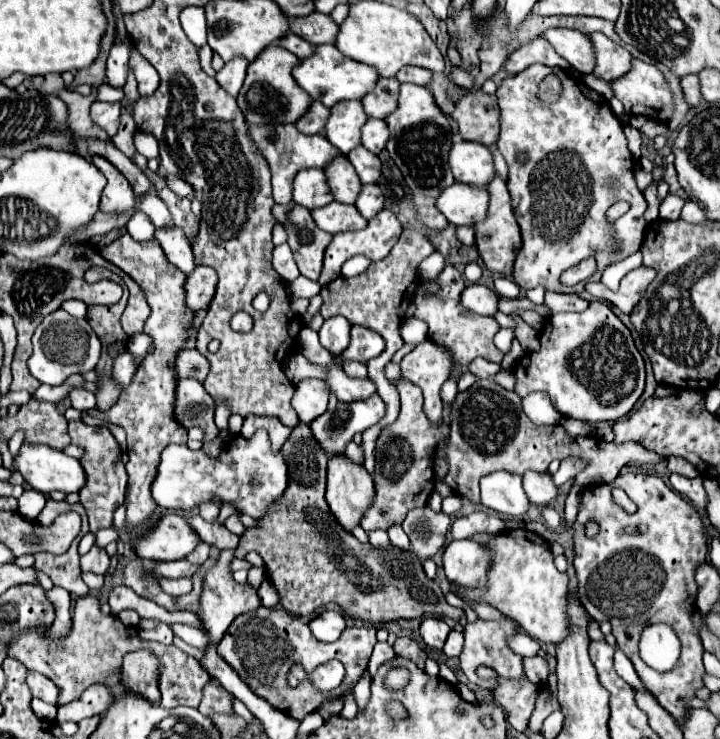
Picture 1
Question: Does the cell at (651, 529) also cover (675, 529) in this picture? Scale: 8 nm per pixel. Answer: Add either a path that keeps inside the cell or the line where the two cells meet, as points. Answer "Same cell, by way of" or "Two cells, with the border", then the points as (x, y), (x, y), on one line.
Same cell, by way of (663, 527)

